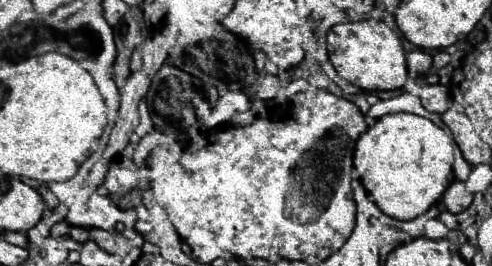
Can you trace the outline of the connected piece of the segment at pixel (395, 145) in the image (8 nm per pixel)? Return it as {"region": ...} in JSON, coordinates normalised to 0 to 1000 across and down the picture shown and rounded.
{"region":[[[805,421],[764,451],[728,526],[720,617],[732,677],[772,789],[809,827],[837,827],[862,805],[911,707],[923,556],[915,511],[870,444]]]}

